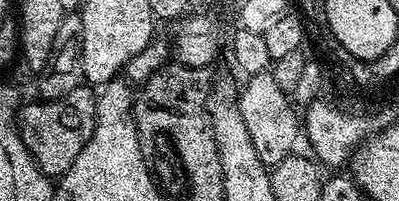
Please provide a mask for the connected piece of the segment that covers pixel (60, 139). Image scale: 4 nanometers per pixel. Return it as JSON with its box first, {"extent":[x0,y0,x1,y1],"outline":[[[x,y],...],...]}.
{"extent":[18,84,97,180],"outline":[[[82,84],[74,88],[74,92],[66,92],[66,96],[51,100],[32,100],[36,102],[30,103],[29,106],[28,103],[21,105],[18,111],[18,129],[22,144],[30,152],[30,156],[36,162],[36,167],[53,180],[59,179],[60,175],[65,174],[70,168],[70,164],[78,160],[78,152],[86,148],[86,140],[90,140],[94,132],[97,95],[91,92],[93,93],[87,85]]]}

